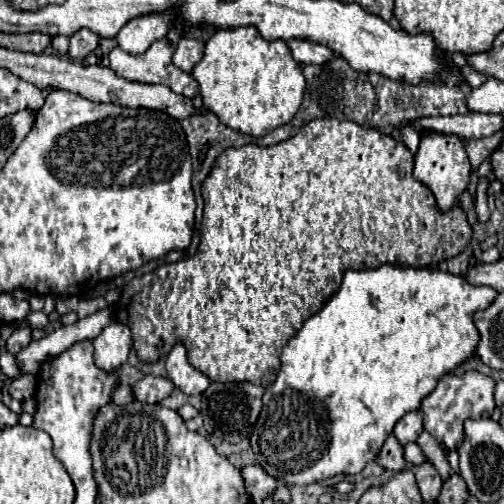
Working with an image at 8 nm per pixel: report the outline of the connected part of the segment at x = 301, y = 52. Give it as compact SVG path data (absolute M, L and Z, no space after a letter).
M288 40L292 58L300 64L324 64L334 58L334 52L328 46L314 44L310 40Z

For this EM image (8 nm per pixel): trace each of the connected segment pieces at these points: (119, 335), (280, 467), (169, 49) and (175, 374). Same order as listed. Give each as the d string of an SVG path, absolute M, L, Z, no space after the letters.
M112 322L94 338L94 362L98 368L112 372L122 366L132 348L130 328L122 322Z
M384 264L376 270L348 270L344 274L342 286L340 290L324 304L324 308L310 316L304 326L296 332L296 336L284 346L282 352L282 368L278 372L278 378L274 384L266 386L264 392L264 406L260 412L260 418L254 426L254 434L252 434L252 450L256 452L256 458L260 462L260 466L274 478L282 478L286 484L312 484L318 480L326 480L330 476L336 474L358 474L370 460L376 458L376 454L380 452L384 440L392 434L394 424L410 410L418 410L420 402L424 396L428 396L440 376L452 372L456 366L460 366L464 360L472 358L476 354L476 346L478 346L478 330L474 326L472 316L484 308L488 308L492 304L492 300L498 296L498 292L490 286L474 286L470 284L464 276L460 274L452 274L452 272L444 272L438 268L412 268L412 266L400 266L400 264Z
M166 38L154 42L154 44L148 48L148 52L138 54L138 56L132 56L132 54L128 54L128 52L124 52L122 48L116 46L116 48L110 52L110 68L114 70L116 76L122 76L122 78L126 78L126 80L130 80L130 82L164 84L164 86L172 88L174 92L178 92L178 94L182 94L182 96L186 96L186 98L194 98L194 96L198 94L198 84L196 84L196 80L194 80L190 74L186 74L186 72L182 72L180 68L174 66L174 62L172 62L172 52L174 52L174 46L172 46Z
M178 342L170 354L166 356L166 372L168 378L176 384L176 388L180 388L186 394L202 394L210 380L196 368L190 366L188 356L186 356L186 346L182 342Z

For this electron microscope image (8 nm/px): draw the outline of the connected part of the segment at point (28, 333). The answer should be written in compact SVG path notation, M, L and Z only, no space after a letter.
M18 328L12 332L12 336L6 342L6 348L10 354L18 354L22 348L26 348L32 342L32 330L30 328Z

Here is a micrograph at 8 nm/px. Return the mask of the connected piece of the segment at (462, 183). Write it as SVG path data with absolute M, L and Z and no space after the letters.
M422 132L420 146L416 152L414 178L420 180L422 184L426 184L434 192L440 210L448 210L450 206L456 204L458 196L466 190L466 186L470 182L470 172L472 172L472 166L466 156L464 144L458 136L440 134L440 132Z

